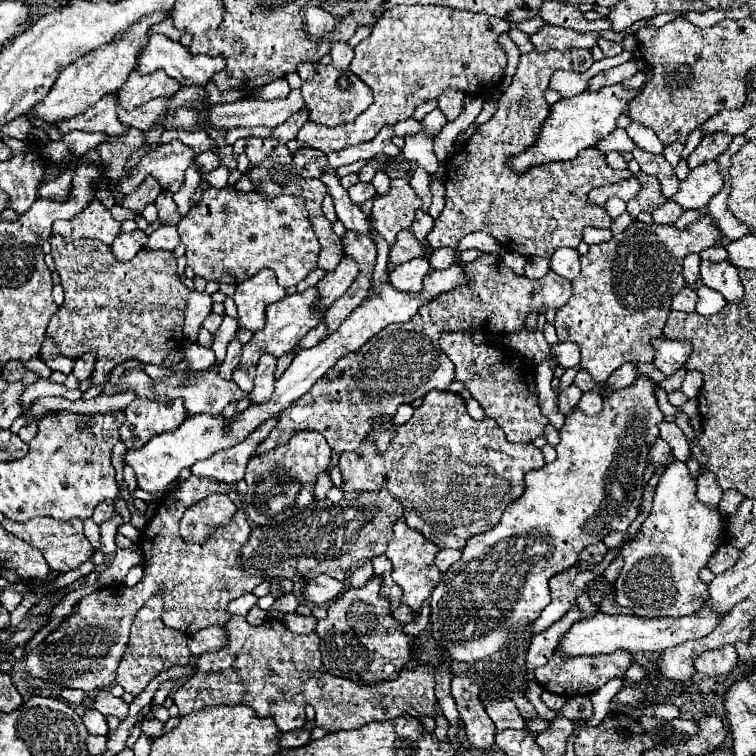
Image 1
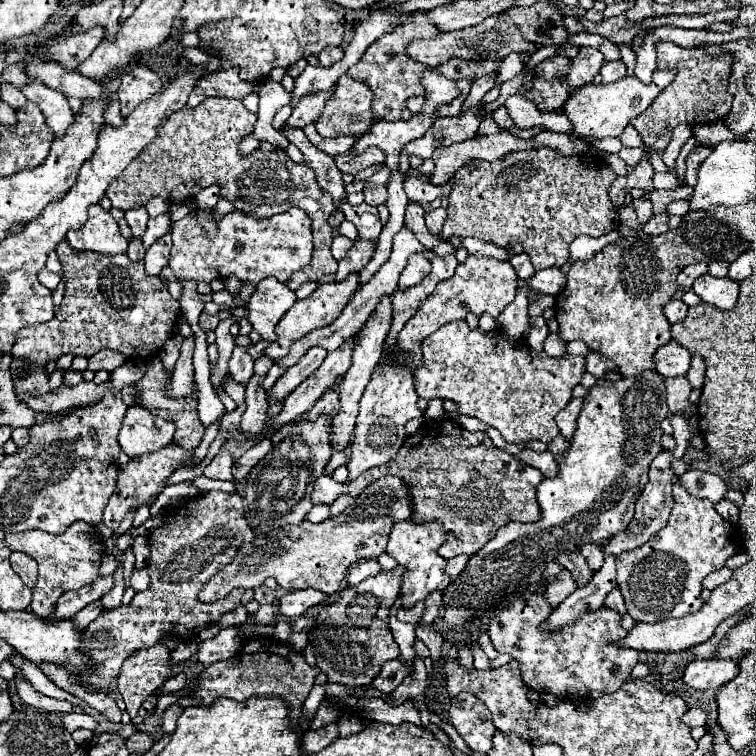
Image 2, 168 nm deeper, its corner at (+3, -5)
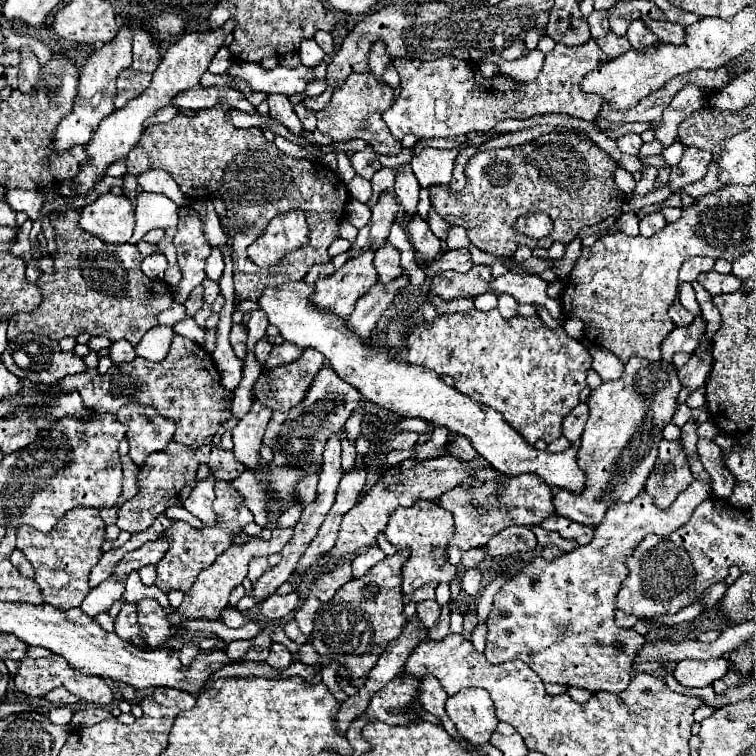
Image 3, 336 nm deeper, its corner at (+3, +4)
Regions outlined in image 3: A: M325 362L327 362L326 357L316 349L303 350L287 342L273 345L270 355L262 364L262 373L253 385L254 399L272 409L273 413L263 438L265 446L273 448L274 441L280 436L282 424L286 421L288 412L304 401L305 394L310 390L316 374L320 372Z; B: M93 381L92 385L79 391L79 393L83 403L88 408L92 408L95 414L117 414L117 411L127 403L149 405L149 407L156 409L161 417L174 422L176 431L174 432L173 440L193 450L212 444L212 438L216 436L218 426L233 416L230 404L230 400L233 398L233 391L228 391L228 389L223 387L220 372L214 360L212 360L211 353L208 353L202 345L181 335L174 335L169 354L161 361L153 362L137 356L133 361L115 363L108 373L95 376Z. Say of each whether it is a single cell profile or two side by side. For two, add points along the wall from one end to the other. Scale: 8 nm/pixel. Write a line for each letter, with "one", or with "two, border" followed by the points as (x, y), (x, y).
A: two, border (303, 350), (297, 358), (290, 362), (271, 368), (263, 368)
B: one

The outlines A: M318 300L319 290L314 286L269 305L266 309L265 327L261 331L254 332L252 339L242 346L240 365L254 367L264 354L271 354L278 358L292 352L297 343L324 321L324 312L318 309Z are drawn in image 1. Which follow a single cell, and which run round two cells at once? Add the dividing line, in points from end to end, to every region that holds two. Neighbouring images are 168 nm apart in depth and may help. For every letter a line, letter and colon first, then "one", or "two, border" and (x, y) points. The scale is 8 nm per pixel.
A: one

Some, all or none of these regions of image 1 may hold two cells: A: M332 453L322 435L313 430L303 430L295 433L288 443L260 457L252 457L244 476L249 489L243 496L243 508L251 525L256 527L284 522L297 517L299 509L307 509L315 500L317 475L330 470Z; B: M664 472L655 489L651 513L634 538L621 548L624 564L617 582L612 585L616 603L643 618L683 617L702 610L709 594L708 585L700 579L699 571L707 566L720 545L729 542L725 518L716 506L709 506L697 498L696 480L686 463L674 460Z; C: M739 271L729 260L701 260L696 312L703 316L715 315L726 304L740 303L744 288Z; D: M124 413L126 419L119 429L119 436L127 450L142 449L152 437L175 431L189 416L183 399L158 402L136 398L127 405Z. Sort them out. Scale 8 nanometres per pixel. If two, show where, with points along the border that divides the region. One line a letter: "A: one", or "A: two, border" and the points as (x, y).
A: one
B: one
C: two, border (699, 283), (704, 283), (716, 290), (727, 303)
D: one

